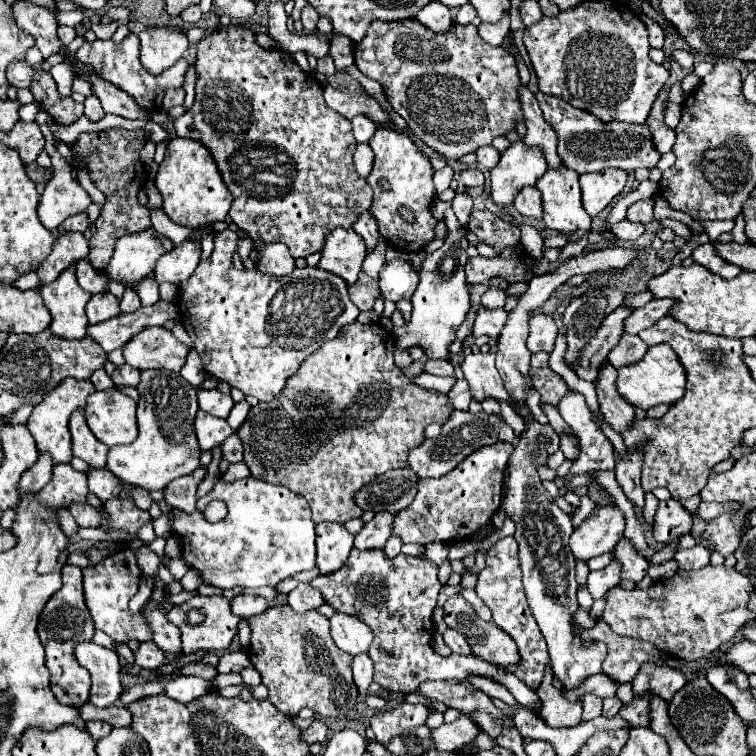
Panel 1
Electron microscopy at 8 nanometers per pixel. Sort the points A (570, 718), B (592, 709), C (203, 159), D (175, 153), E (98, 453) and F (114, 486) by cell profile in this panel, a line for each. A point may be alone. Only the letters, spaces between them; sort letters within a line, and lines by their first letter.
A
B
C D
E
F

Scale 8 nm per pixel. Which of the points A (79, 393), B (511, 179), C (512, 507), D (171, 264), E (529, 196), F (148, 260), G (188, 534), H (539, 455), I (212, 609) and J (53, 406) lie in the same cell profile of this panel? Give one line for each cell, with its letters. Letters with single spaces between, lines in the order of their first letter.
A J
B
C H
D
E
F
G
I

